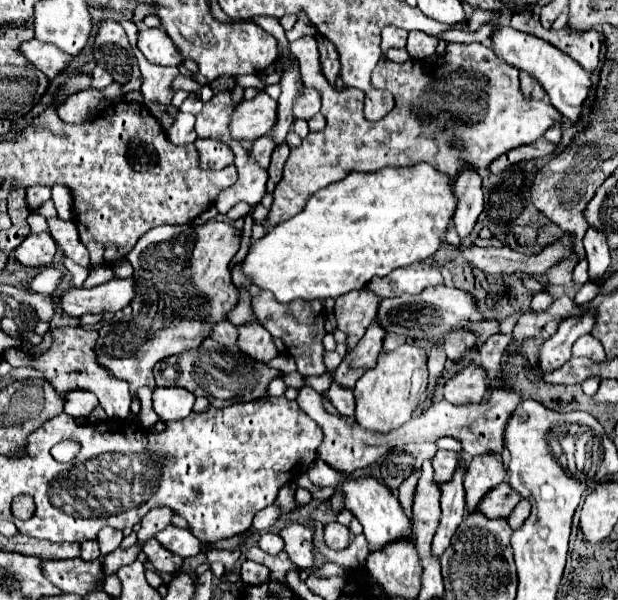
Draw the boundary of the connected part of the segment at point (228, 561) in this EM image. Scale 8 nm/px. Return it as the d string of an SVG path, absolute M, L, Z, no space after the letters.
M210 550L210 552L208 552L208 558L210 558L210 562L220 560L220 562L224 564L226 572L230 572L230 570L234 568L234 562L236 562L236 558L238 558L238 552L228 552L228 550Z

